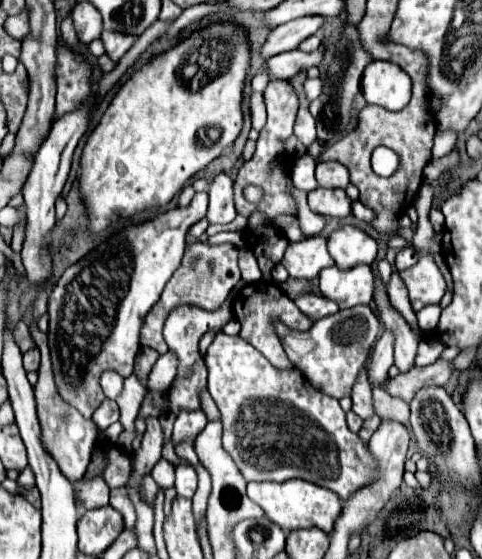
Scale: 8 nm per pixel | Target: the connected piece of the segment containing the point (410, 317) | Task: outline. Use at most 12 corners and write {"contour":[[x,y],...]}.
{"contour":[[397,271],[391,273],[387,293],[391,305],[415,327],[407,287]]}

